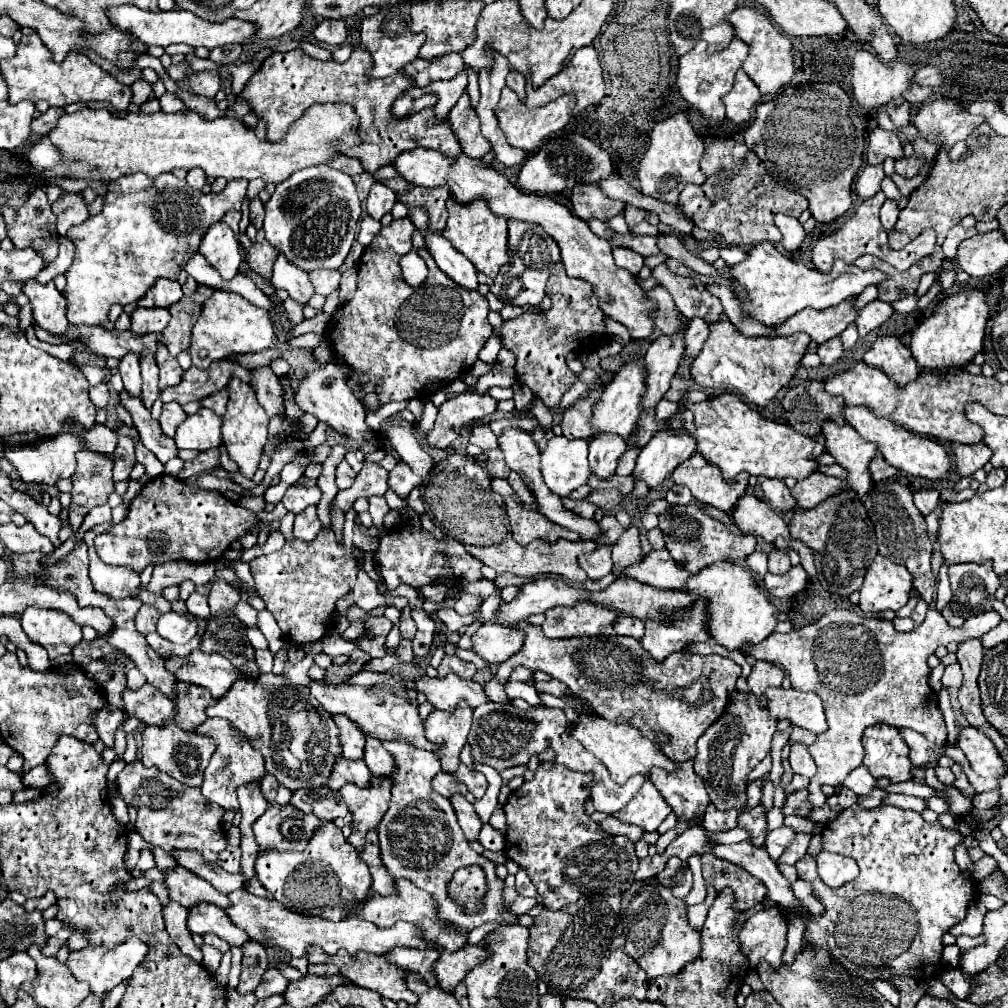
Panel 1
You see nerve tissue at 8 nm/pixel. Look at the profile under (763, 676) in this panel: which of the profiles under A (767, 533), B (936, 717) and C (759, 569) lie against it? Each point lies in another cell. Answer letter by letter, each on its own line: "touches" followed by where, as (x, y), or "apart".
A: apart
B: touches (774, 663)
C: apart

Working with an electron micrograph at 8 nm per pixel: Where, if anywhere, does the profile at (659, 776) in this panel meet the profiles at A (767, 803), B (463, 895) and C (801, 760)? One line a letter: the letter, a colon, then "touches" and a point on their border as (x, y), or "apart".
A: apart
B: apart
C: apart

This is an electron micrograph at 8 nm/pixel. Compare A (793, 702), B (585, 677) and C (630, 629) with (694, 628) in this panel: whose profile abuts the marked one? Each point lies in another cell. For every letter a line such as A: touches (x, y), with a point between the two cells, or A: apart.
A: apart
B: touches (653, 657)
C: touches (644, 631)

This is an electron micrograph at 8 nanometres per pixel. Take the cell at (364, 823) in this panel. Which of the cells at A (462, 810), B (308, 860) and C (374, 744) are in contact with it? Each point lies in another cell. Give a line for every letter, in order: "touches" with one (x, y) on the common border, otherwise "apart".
A: apart
B: touches (352, 845)
C: touches (381, 775)

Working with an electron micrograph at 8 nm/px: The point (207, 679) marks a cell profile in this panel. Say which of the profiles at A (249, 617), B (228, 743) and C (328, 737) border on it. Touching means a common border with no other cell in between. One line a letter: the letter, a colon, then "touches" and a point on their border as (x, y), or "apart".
A: apart
B: apart
C: touches (231, 685)

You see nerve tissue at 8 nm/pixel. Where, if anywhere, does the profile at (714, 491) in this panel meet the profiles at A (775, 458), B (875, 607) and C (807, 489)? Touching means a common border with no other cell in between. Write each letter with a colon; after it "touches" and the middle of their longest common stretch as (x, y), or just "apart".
A: touches (719, 467)
B: apart
C: apart

